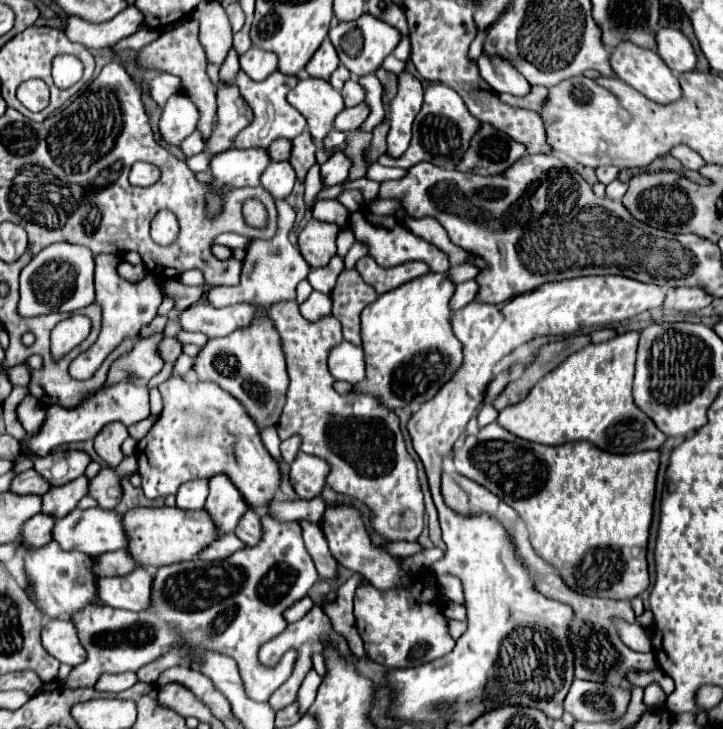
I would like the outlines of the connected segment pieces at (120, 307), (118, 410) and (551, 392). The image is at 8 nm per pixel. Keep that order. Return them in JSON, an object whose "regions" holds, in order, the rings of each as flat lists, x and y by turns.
{"regions":[[[96,255,94,261,96,261,96,275,94,275,96,301,94,303,102,309,102,331,100,331,98,341,70,363,70,375,78,381,90,379,94,375,94,371,102,365,102,361,110,355,112,347,118,347,122,343,122,339,140,337,140,331,146,325,150,325,150,321,154,319,154,315,158,311,158,305,162,303,162,293,160,293,158,285,154,283,156,277,150,272,142,281,130,283,116,273,116,265,120,261,118,255]],[[120,381,120,383,114,383,110,387,100,389,98,393,94,393,90,399,86,399,82,405,78,405,74,409,64,409,60,405,52,405,46,411,46,421,44,421,42,431,38,435,30,437,28,447,36,455,44,457,58,445,94,439,106,423,120,421,124,425,134,425,134,423,138,423,138,421,142,421,142,419,146,419,150,415,149,401,147,385,139,382,128,383,128,381]],[[628,331,598,345,586,345,570,355,558,369,544,375,518,405,506,407,498,423,534,443,562,445,566,441,590,441,608,453,638,453,660,449,666,435,646,417,632,399,634,359,640,333]]]}

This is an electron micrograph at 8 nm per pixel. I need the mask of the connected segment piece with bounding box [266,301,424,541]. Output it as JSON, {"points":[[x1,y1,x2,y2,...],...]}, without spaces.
{"points":[[296,301,266,307,266,317,280,335,290,373,286,405,276,427,278,437,302,435,300,449,330,463,328,487,364,501,372,511,372,525,382,537,388,541,418,539,424,527,424,499,416,463,406,451,396,413,382,407,372,395,338,395,334,391,336,379,326,367,326,355,334,343,342,341,338,319,330,315,310,323,300,315]]}

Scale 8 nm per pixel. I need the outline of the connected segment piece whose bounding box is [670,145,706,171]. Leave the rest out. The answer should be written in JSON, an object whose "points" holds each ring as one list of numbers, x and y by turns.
{"points":[[678,145,678,147,674,147,674,151,670,151,670,155,674,155,686,169,692,169,692,171,700,171,706,165,706,161,690,147]]}

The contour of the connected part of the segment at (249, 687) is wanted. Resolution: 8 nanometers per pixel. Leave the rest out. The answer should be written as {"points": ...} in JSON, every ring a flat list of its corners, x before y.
{"points":[[262,515,262,527,264,527,264,539,260,545,246,547,228,559,222,559,222,561,192,559,192,561,160,567,154,577,152,605,148,611,130,613,130,611,118,611,106,605,86,607,86,611,82,611,82,615,78,615,78,619,72,619,72,621,78,629,80,643,88,651,88,659,82,665,76,665,68,675,68,679,60,682,60,685,70,689,94,687,94,683,98,681,98,675,102,673,138,671,140,667,164,655,174,643,188,641,196,647,208,647,212,651,230,655,238,663,246,695,254,701,268,701,270,695,290,677,292,665,296,661,296,653,294,651,284,653,284,657,274,667,264,667,258,659,258,649,286,629,286,619,282,613,292,603,306,597,306,589,310,589,317,582,318,573,304,547,302,527,298,521,286,523,286,521,274,519,272,515]]}

